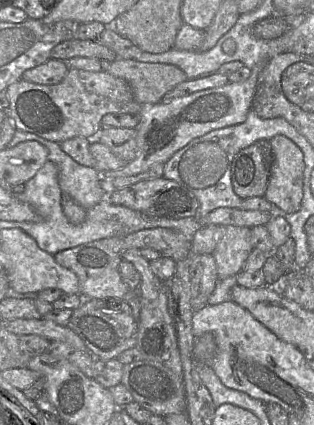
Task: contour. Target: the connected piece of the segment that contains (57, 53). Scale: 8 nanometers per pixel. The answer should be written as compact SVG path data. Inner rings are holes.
M72 39L62 41L51 51L51 58L67 61L74 57L90 57L114 61L117 56L115 52L102 45L97 40Z

